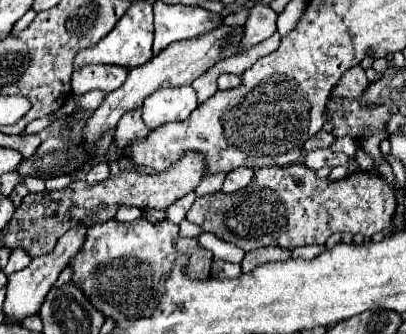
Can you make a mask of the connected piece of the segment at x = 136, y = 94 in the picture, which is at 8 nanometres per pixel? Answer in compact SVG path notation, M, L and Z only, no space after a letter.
M222 24L220 28L196 38L196 40L184 40L184 42L176 42L170 48L166 48L166 52L160 52L160 56L152 58L148 64L140 66L140 68L132 68L126 82L110 92L104 100L104 104L94 110L94 114L86 120L86 128L84 128L84 144L96 144L98 136L102 132L106 132L108 128L114 128L118 124L118 120L122 118L124 112L134 110L134 108L142 108L144 98L154 94L156 90L162 88L174 88L174 86L188 86L192 84L198 76L202 76L208 68L212 68L216 62L230 58L242 40L242 28L230 28L228 24Z

